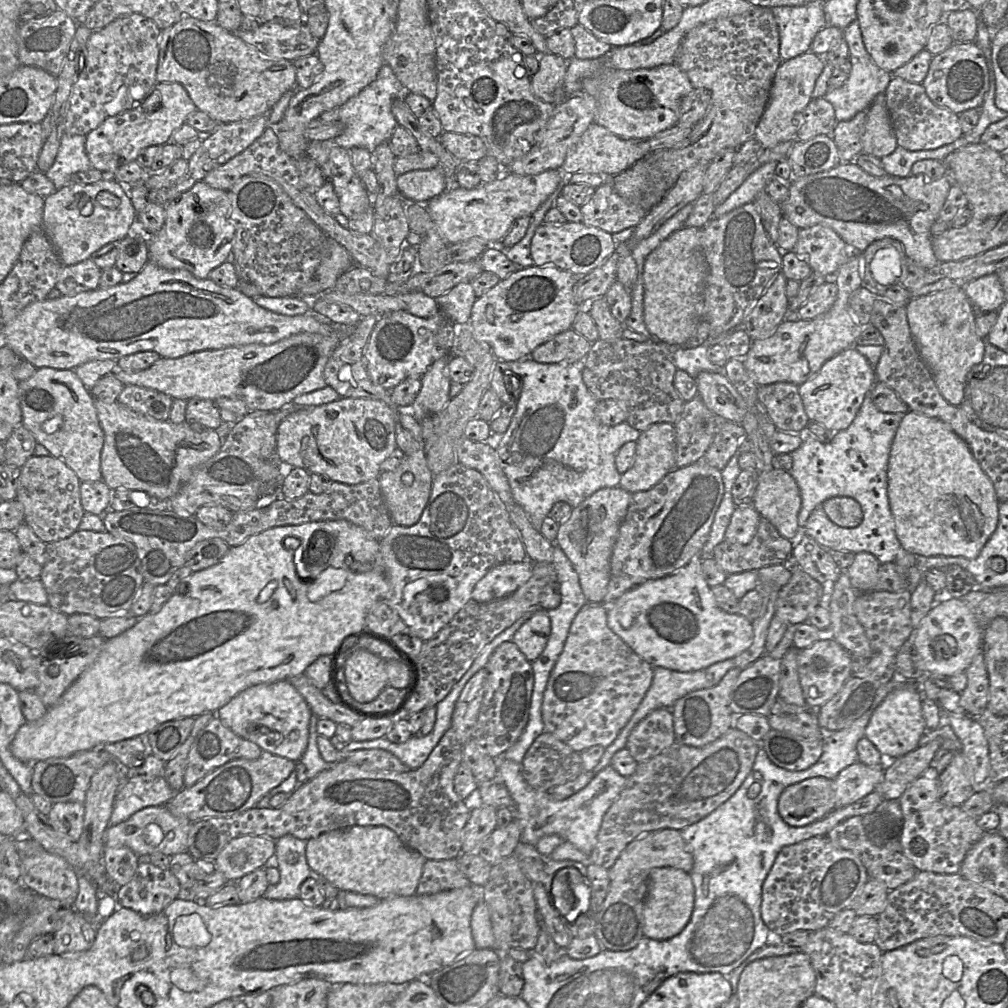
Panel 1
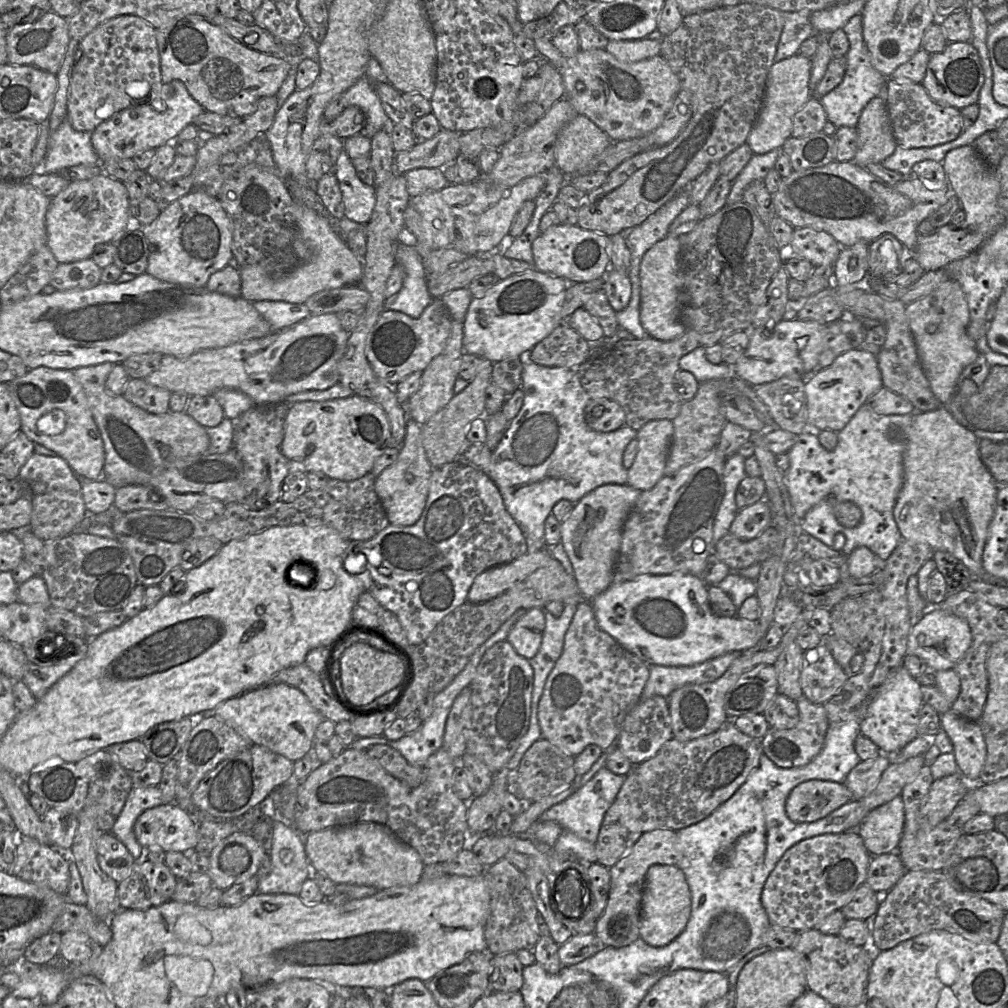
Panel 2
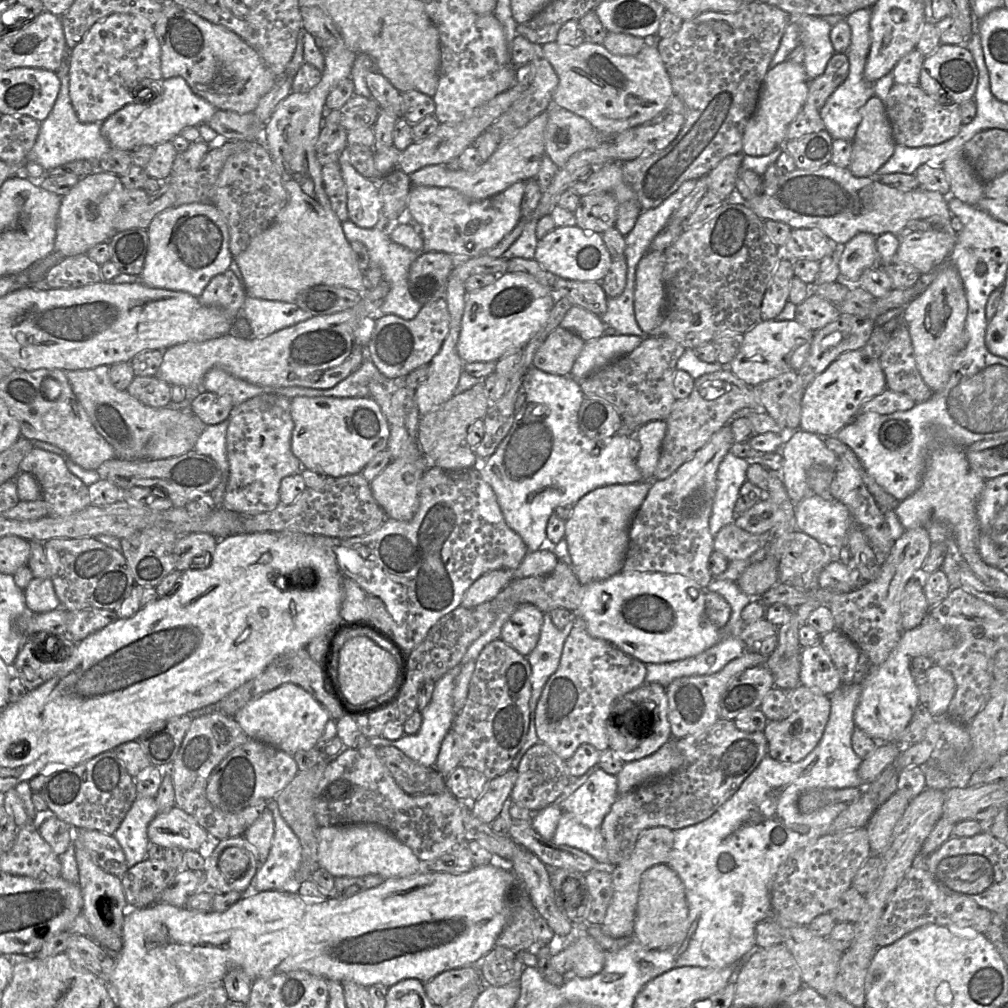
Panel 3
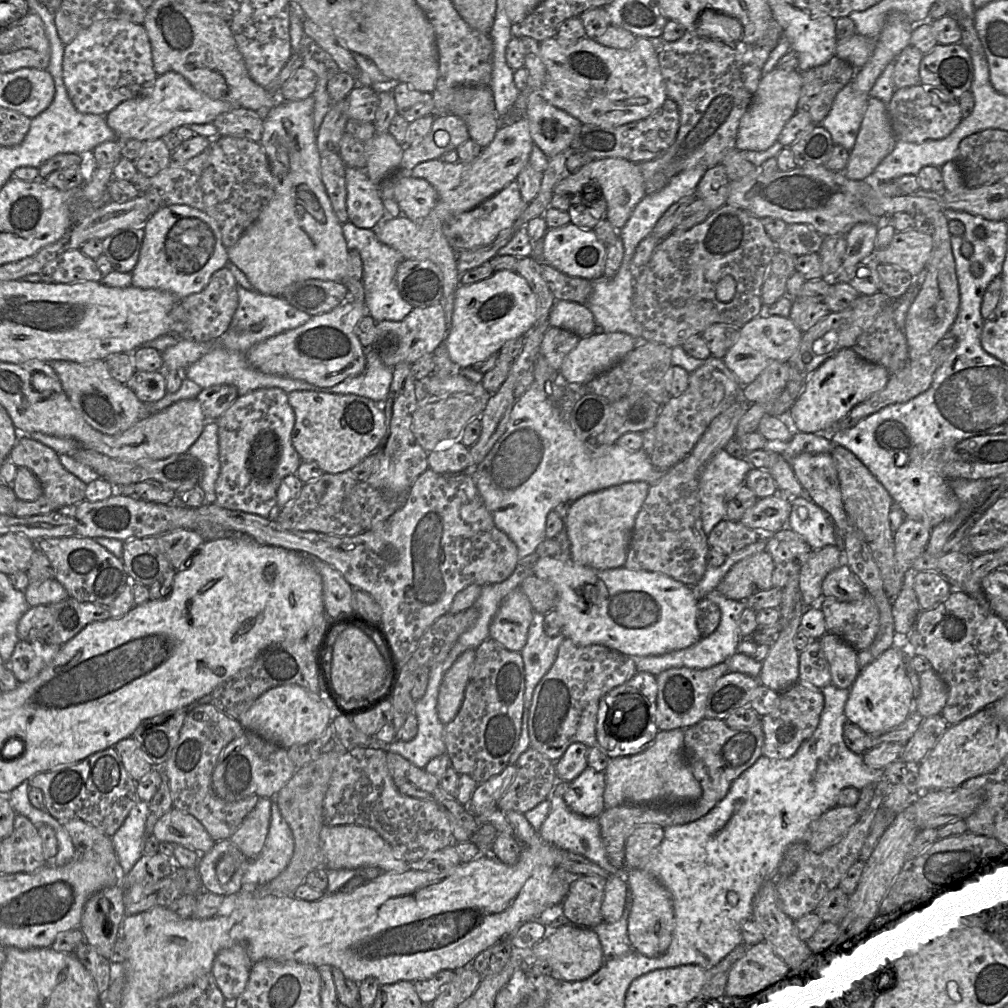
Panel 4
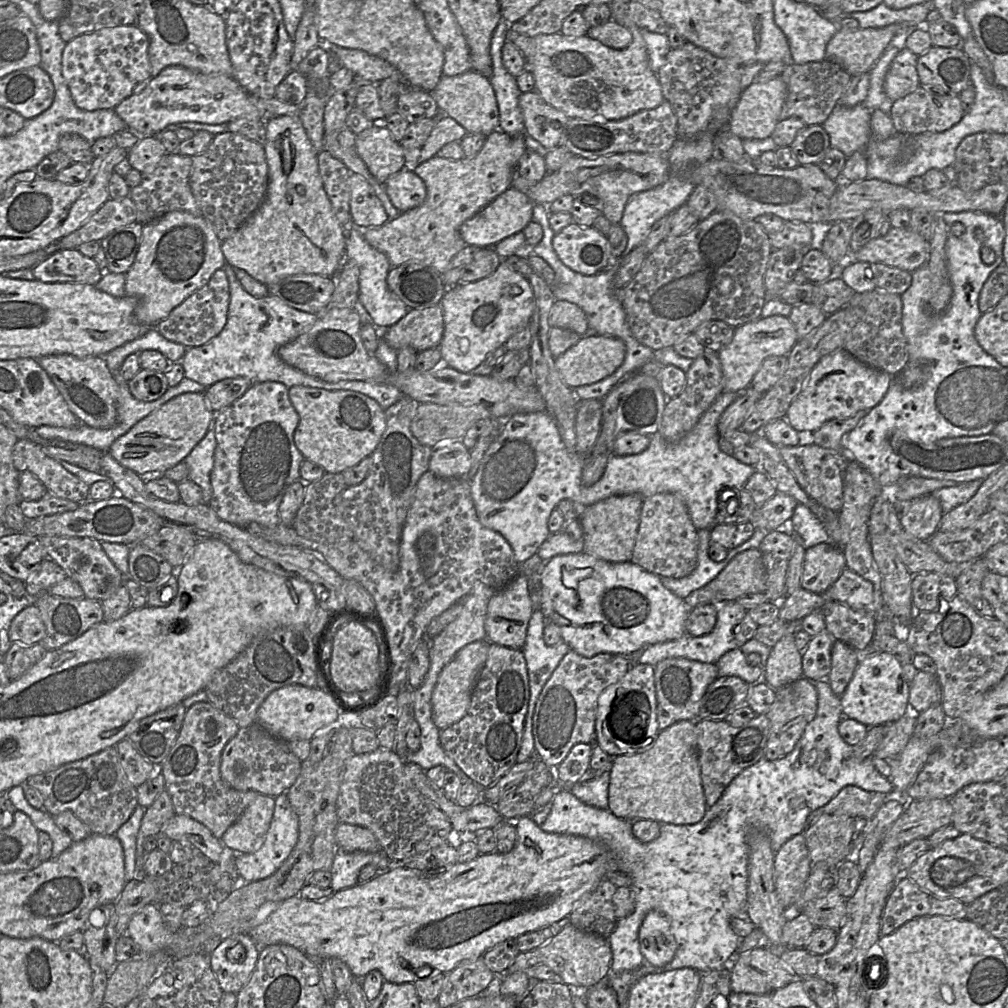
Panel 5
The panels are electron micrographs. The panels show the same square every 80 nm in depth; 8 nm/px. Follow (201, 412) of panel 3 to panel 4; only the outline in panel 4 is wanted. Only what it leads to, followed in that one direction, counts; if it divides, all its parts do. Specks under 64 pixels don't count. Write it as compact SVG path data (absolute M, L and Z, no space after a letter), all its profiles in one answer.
M221 384L203 389L196 397L208 421L216 421L239 397L233 385Z

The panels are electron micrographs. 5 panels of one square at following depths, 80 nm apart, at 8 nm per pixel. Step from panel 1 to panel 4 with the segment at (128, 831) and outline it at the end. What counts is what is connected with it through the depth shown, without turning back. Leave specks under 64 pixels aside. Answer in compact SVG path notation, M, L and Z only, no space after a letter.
M176 808L169 810L156 822L152 835L159 842L181 845L200 855L209 852L215 844L195 817Z

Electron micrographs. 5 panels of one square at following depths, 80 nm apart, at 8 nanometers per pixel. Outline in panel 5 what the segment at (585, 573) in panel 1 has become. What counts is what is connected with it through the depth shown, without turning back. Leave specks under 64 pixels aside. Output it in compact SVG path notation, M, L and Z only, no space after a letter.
M639 494L611 496L585 508L579 508L583 530L583 552L598 559L620 563L631 560L644 498Z

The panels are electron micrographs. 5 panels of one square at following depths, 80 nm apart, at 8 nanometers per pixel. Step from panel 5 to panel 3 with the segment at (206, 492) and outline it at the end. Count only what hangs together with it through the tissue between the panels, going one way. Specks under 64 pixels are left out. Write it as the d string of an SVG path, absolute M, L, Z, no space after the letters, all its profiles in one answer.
M228 419L219 424L205 426L193 448L197 453L212 458L220 467L225 480L228 476L227 428Z

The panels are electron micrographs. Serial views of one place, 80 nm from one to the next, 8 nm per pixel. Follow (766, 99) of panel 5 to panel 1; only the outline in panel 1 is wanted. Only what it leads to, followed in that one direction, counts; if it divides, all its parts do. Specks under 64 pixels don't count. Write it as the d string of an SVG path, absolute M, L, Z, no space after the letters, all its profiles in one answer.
M807 52L791 60L783 61L778 67L770 89L767 107L759 120L754 138L763 149L796 139L801 115L812 99L815 83L825 66L825 57Z

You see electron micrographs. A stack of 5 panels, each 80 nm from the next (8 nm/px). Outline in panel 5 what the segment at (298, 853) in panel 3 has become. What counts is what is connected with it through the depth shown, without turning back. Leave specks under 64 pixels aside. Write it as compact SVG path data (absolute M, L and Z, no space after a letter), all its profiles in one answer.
M286 792L275 797L274 813L268 832L259 847L252 853L235 854L234 863L241 883L263 880L274 874L288 858L299 836L299 819Z

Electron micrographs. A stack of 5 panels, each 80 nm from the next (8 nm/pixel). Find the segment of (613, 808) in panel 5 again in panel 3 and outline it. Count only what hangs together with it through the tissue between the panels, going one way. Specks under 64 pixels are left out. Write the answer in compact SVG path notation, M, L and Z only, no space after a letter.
M671 738L655 753L630 762L625 762L616 775L618 795L636 787L670 775L683 765L683 757L677 749L676 739Z

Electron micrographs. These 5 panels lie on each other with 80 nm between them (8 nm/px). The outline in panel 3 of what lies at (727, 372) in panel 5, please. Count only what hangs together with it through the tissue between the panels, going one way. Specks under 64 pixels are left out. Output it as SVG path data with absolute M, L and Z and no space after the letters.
M761 320L744 333L743 343L728 368L750 387L786 372L797 372L808 356L813 335L813 331L796 320Z

